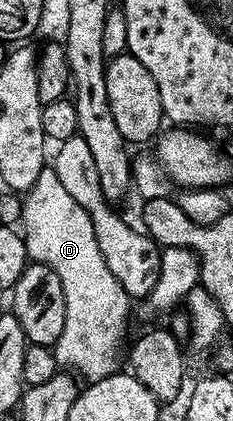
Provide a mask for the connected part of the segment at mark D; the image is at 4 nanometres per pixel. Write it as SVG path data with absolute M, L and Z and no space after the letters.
M52 166L39 172L35 186L24 195L21 220L25 223L23 235L30 261L51 266L55 274L59 274L59 282L63 282L63 298L65 299L65 317L63 318L63 334L53 343L53 353L58 365L70 373L76 374L85 384L94 384L103 378L112 376L118 371L117 359L122 359L121 343L125 340L125 327L129 324L129 304L131 297L123 286L119 286L119 278L111 274L107 262L103 262L103 250L99 250L99 242L95 238L95 226L91 226L90 215L83 210L79 202L62 186Z

